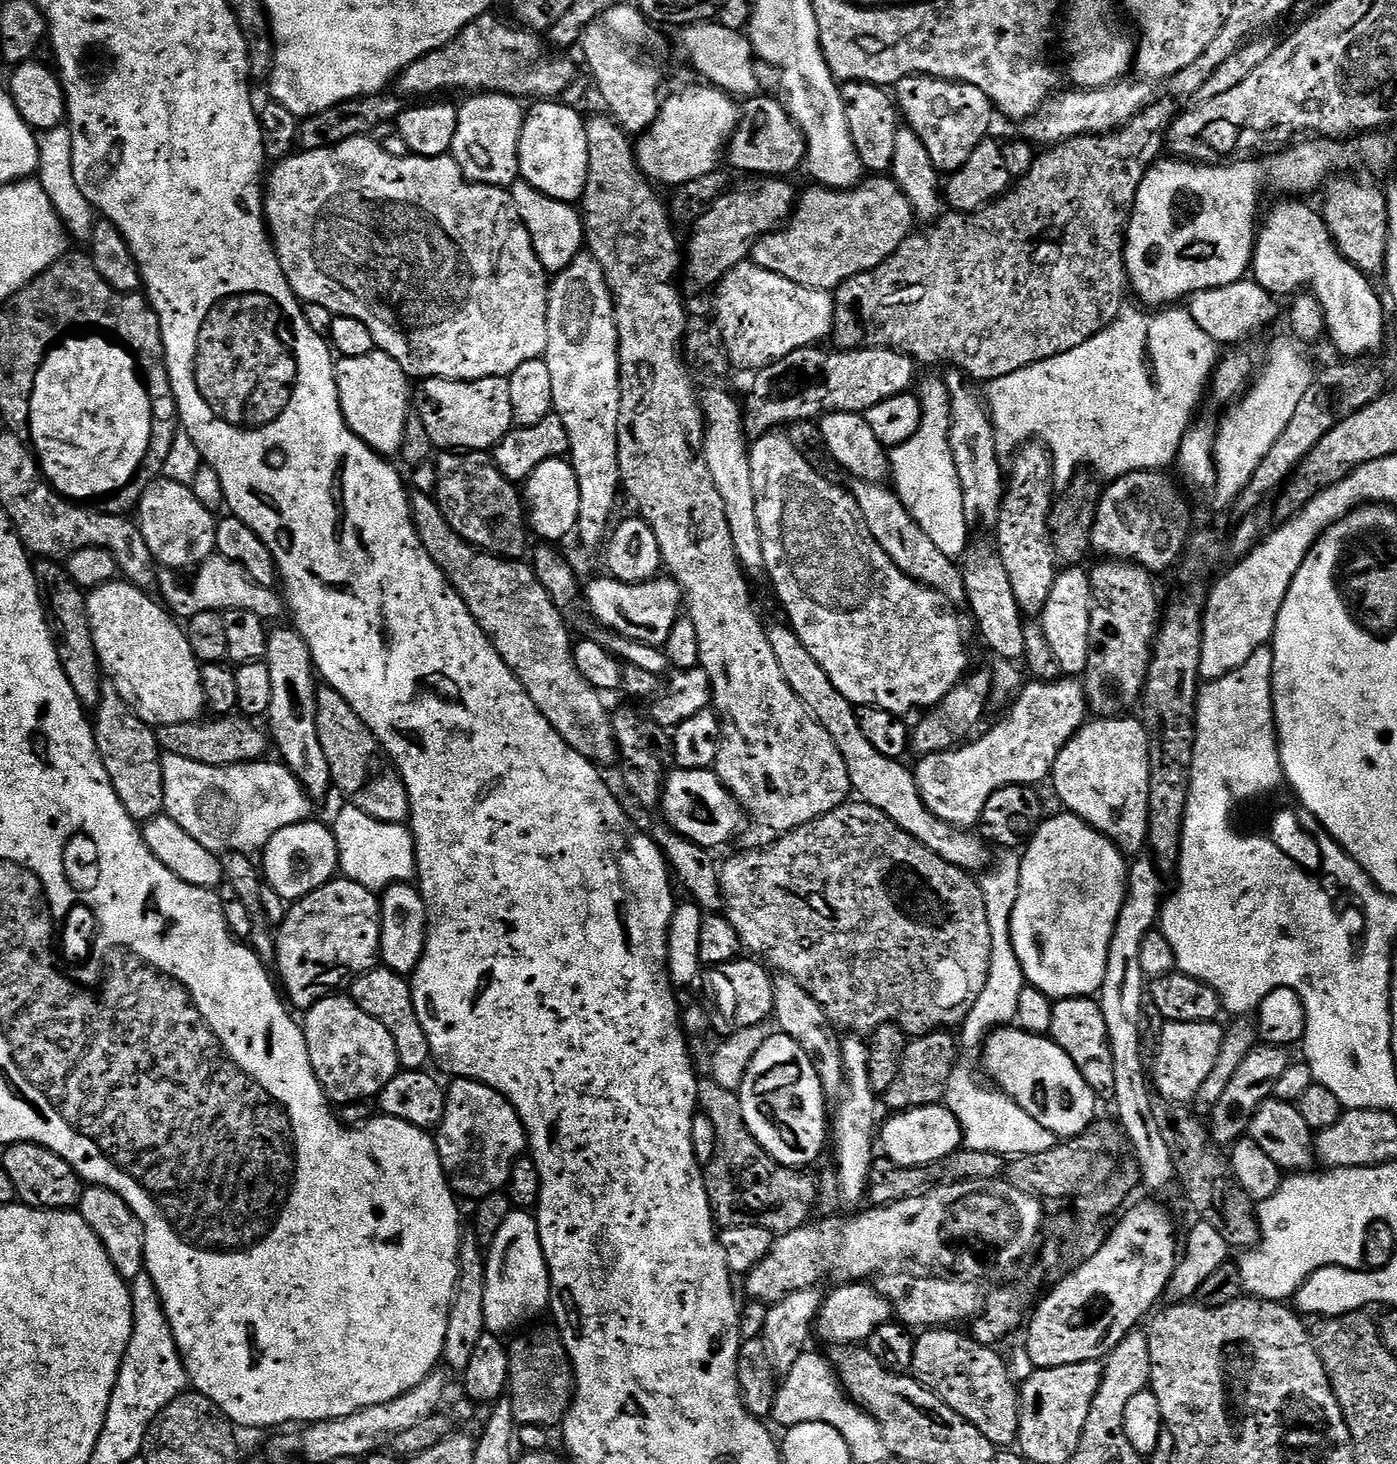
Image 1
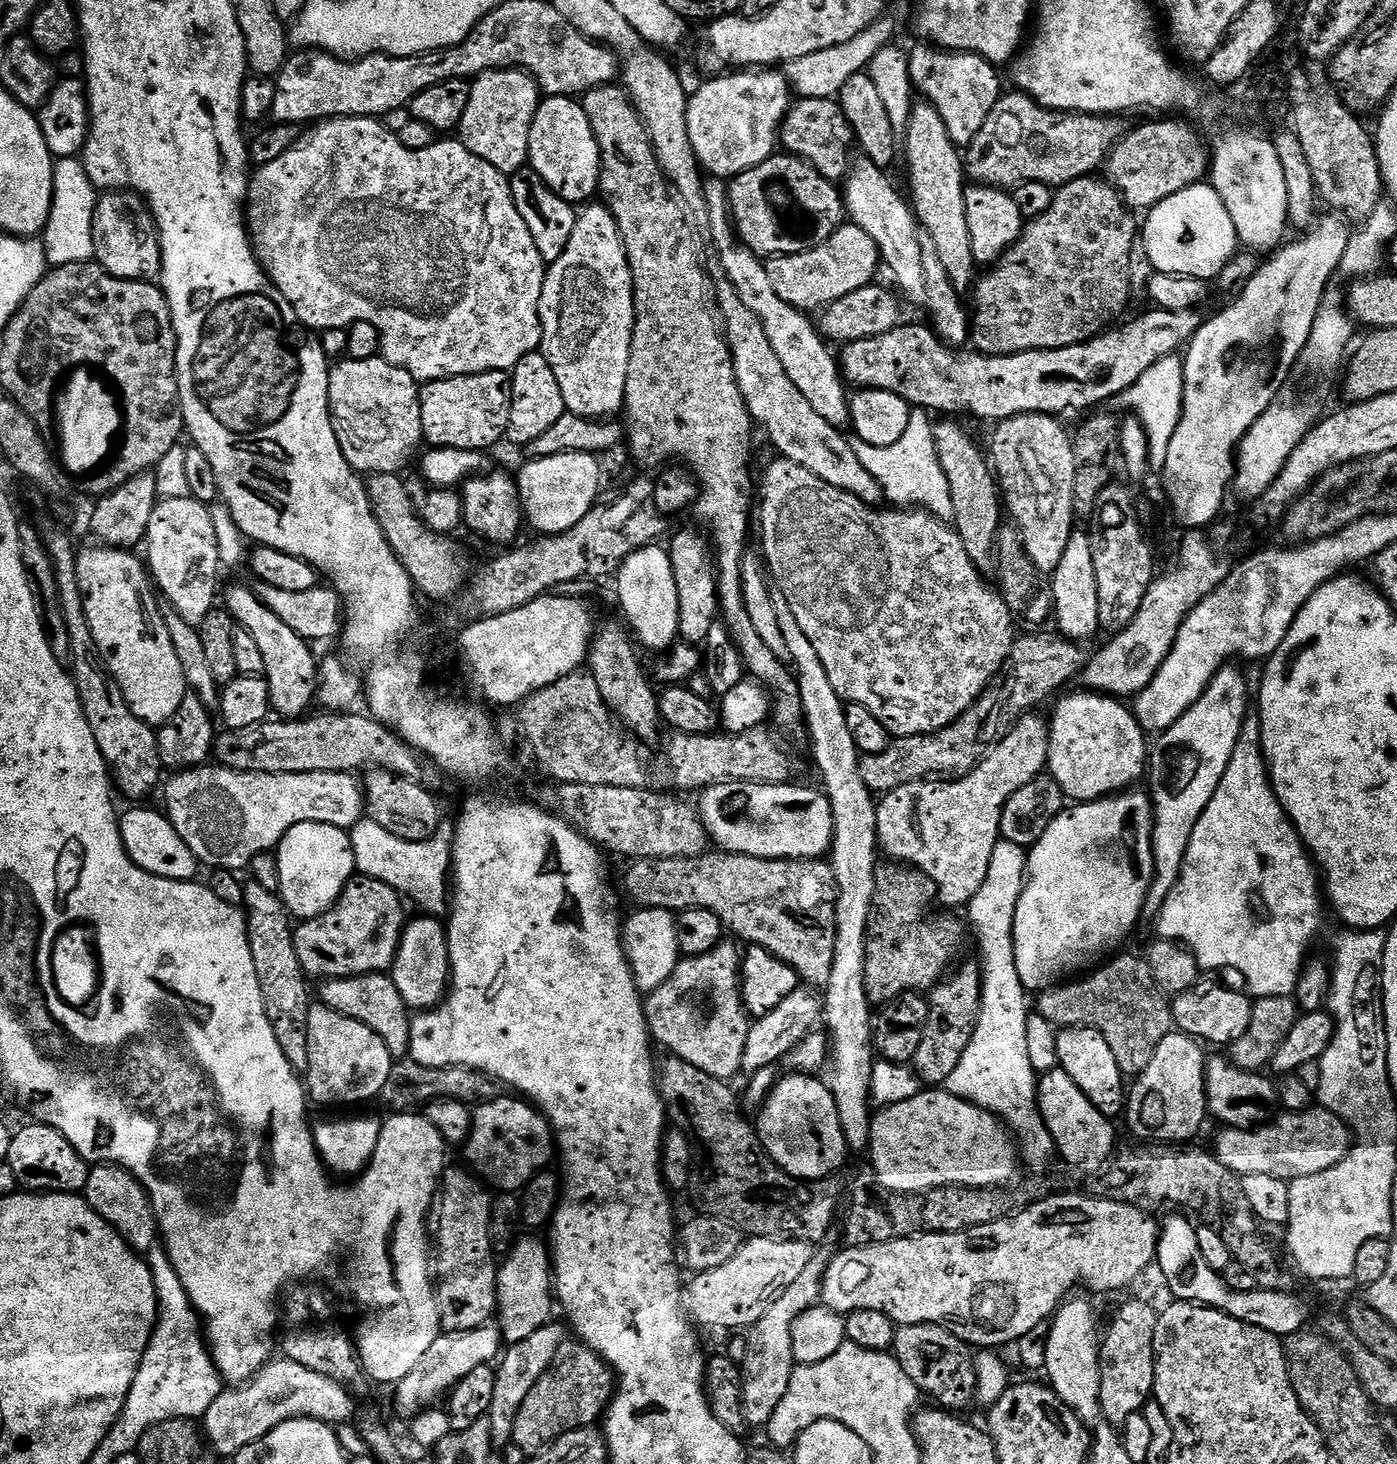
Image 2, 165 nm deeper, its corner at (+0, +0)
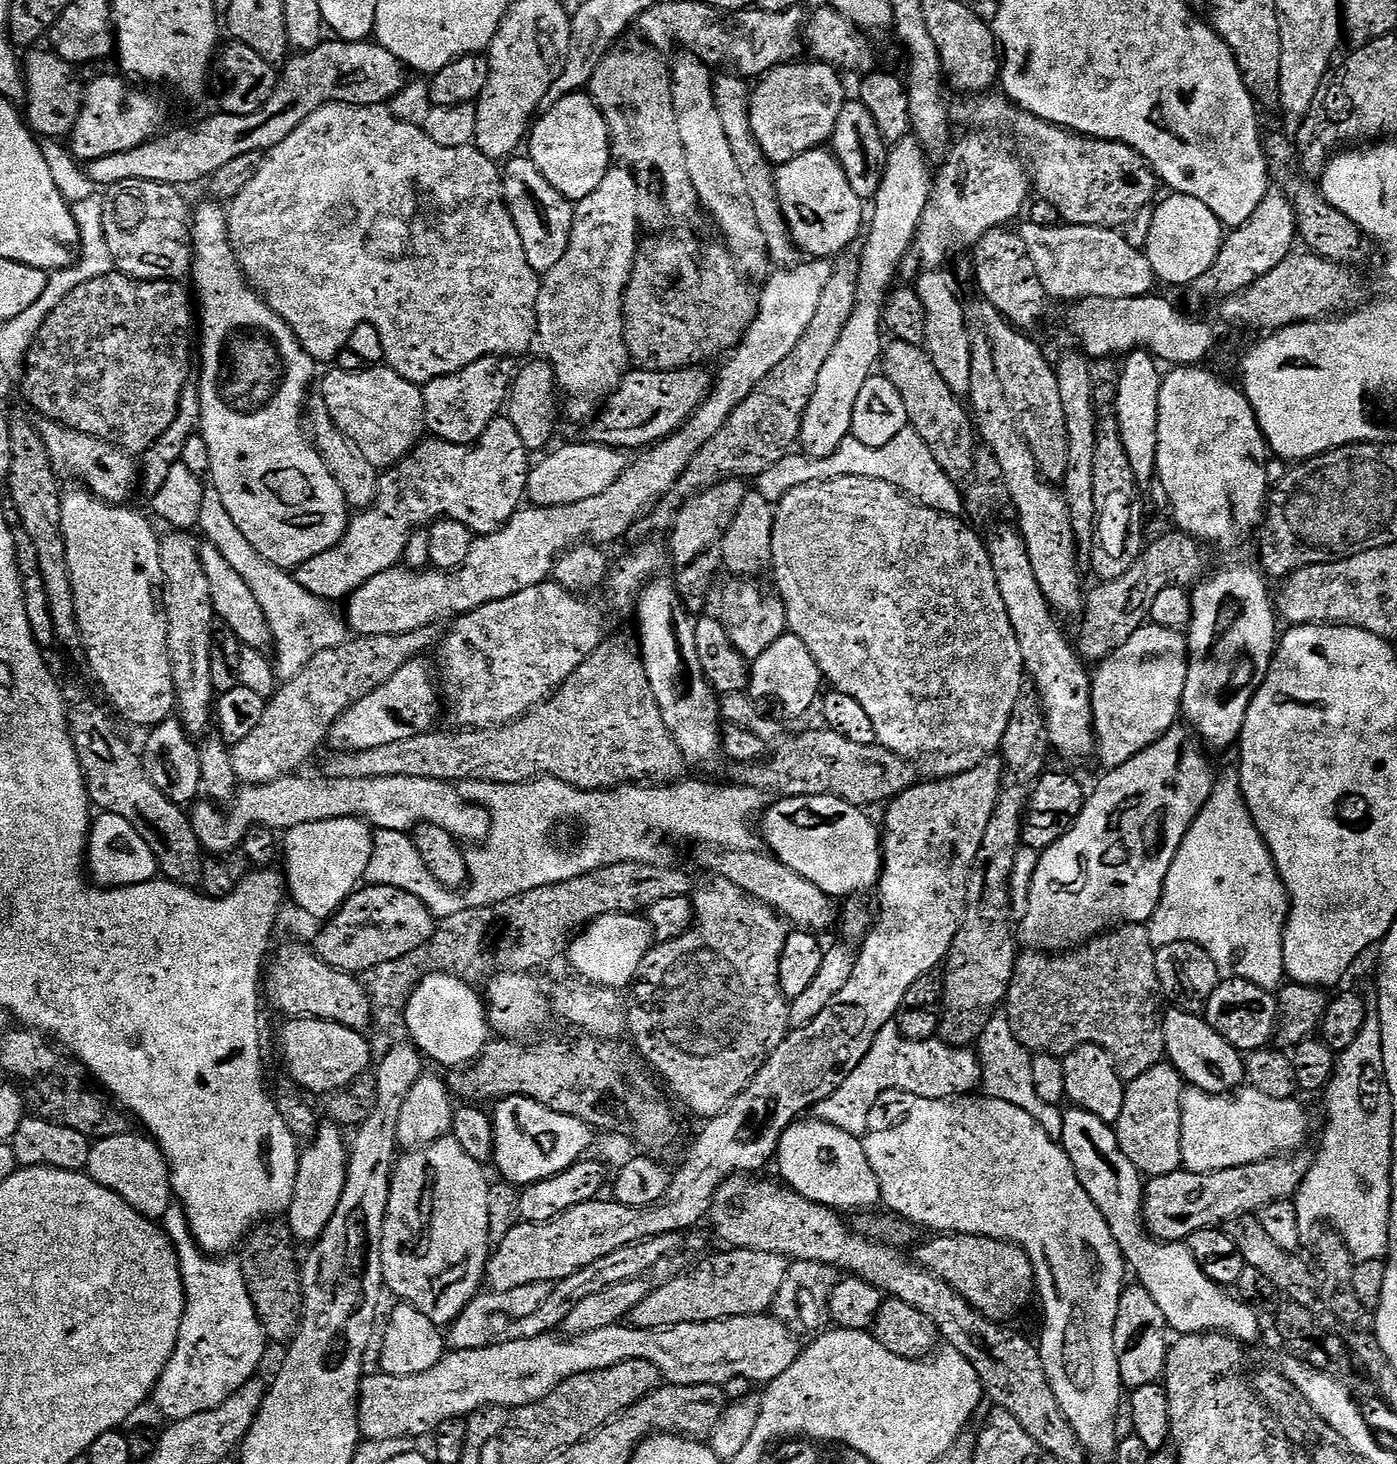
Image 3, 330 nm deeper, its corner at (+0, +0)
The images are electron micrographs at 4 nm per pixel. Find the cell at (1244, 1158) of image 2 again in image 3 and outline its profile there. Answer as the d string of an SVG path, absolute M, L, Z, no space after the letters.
M1191 1086L1185 1087L1180 1098L1180 1118L1182 1120L1181 1165L1190 1172L1217 1172L1227 1168L1237 1168L1247 1164L1257 1164L1271 1160L1281 1154L1296 1154L1301 1151L1308 1136L1308 1112L1299 1104L1299 1099L1279 1100L1258 1094L1258 1090L1247 1086L1225 1096L1206 1094Z

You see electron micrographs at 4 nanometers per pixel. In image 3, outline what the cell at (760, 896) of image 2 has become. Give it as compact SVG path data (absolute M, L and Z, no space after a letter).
M626 862L625 864L596 868L592 873L582 874L581 877L574 878L573 881L535 888L526 894L506 898L506 902L498 902L494 906L485 908L469 906L458 914L454 914L454 918L439 921L436 932L422 946L418 946L418 950L414 950L402 958L394 958L394 962L382 962L382 966L363 973L362 983L372 1003L372 1015L375 1023L377 1025L388 1024L391 1020L399 1021L403 1017L410 994L420 983L422 974L445 972L473 986L483 985L493 976L498 976L502 972L532 974L537 971L535 968L550 963L555 956L563 957L578 930L587 928L598 918L610 914L619 916L640 914L650 906L654 906L654 902L662 902L662 898L686 896L693 891L694 884L688 881L686 873L679 872L676 868L664 867L668 866L663 866L661 863Z

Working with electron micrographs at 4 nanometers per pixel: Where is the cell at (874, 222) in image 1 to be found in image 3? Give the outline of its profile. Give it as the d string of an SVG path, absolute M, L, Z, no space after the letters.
M812 258L803 264L797 263L795 266L785 267L783 270L776 270L767 277L764 289L758 292L758 307L754 322L748 327L743 340L736 345L734 351L723 361L724 369L720 376L715 377L712 390L704 397L704 401L698 405L696 411L686 423L678 429L672 436L652 445L651 448L641 451L640 456L631 461L629 466L621 474L612 486L597 494L594 498L586 501L574 502L568 505L558 505L554 508L541 508L535 506L521 507L519 512L513 514L511 518L503 524L496 532L489 536L481 536L473 539L470 546L470 554L462 567L455 572L441 572L439 570L409 571L404 566L397 566L370 578L358 590L354 590L346 601L348 616L346 624L357 637L378 636L378 635L404 635L410 631L422 630L431 624L439 625L442 620L455 617L457 614L472 612L476 608L481 608L483 604L490 600L501 600L510 598L522 590L526 590L535 584L545 583L552 575L552 566L557 556L562 552L567 552L569 548L576 547L581 542L591 542L597 546L609 546L615 540L620 540L629 531L636 527L636 521L641 519L653 506L660 503L678 482L688 463L694 458L722 426L726 426L726 418L734 414L734 410L798 346L802 339L802 334L806 334L806 326L810 326L810 321L814 319L814 314L818 310L818 302L822 299L822 290L826 290L826 284L832 277L833 261L828 258Z

